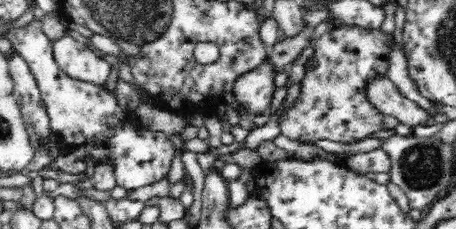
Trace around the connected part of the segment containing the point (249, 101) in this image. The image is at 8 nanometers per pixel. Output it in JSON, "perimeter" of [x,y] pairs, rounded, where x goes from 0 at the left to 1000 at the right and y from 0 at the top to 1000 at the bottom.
{"perimeter":[[[590,240],[557,306],[533,323],[513,371],[513,432],[546,502],[572,502],[599,454],[603,328],[614,314]]]}

